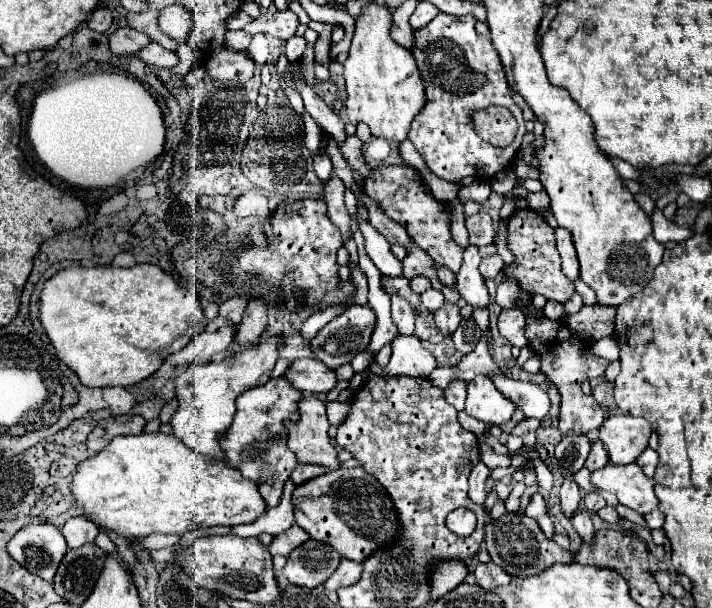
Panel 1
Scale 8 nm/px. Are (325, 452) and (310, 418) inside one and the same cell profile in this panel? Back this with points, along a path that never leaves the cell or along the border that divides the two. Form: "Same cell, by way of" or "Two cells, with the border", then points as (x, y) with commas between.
Same cell, by way of (321, 435)

